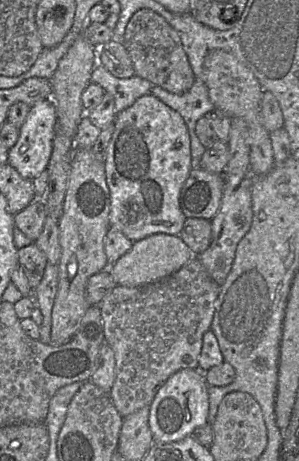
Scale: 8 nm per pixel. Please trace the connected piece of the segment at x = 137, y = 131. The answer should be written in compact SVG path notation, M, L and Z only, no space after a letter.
M149 93L117 113L104 165L110 193L110 227L117 228L133 242L158 233L180 234L186 219L180 208L180 192L192 163L188 130L183 118L175 110Z

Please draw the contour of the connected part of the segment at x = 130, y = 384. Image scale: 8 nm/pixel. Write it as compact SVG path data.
M197 256L169 276L146 285L117 285L98 304L103 322L105 342L115 357L115 379L109 390L117 412L124 418L149 407L163 384L182 369L198 368L203 336L210 330L220 285L210 276Z

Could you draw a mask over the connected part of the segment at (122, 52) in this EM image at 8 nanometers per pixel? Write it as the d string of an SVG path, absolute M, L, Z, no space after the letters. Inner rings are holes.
M111 40L98 48L98 64L117 78L130 78L135 74L131 58L122 40Z

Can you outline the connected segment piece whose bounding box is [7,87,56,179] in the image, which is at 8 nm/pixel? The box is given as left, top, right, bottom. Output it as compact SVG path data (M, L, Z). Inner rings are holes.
M51 87L51 97L50 98L38 101L37 103L35 103L33 106L30 107L27 117L26 117L23 125L19 129L19 137L18 137L16 144L8 150L8 162L7 163L10 164L13 168L15 168L23 178L34 179L41 172L43 172L47 169L47 166L49 164L49 160L51 157L51 153L52 153L53 139L54 139L55 133L56 133L56 108L54 106L54 103L52 102L52 87Z

